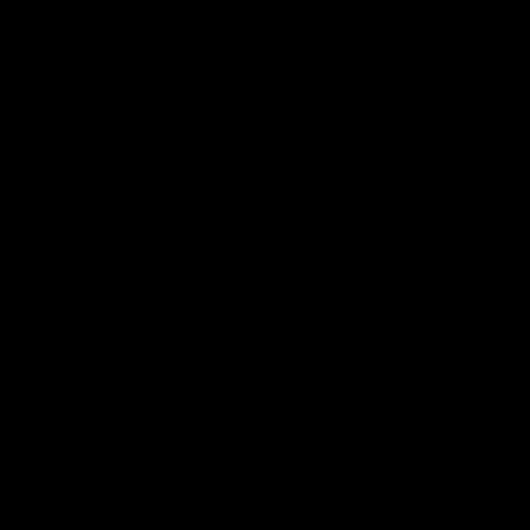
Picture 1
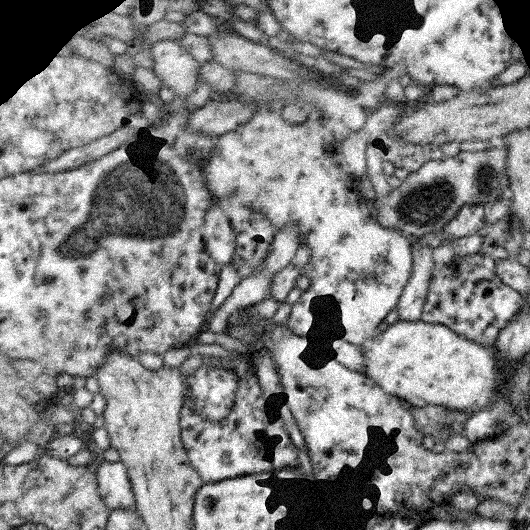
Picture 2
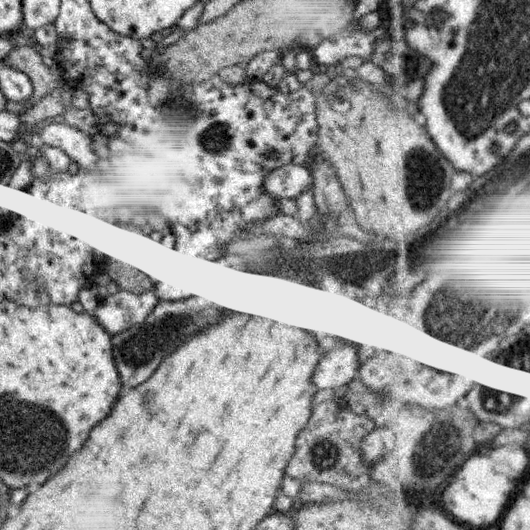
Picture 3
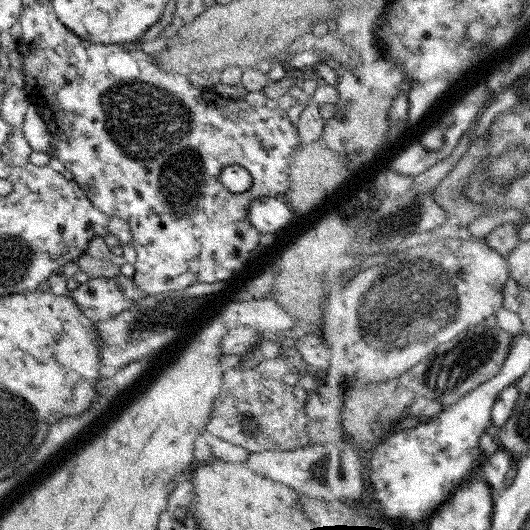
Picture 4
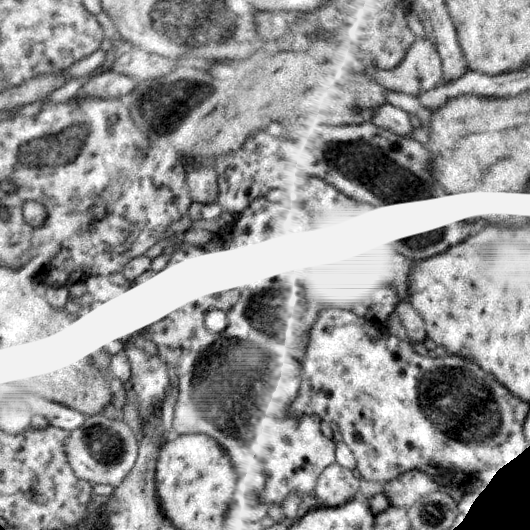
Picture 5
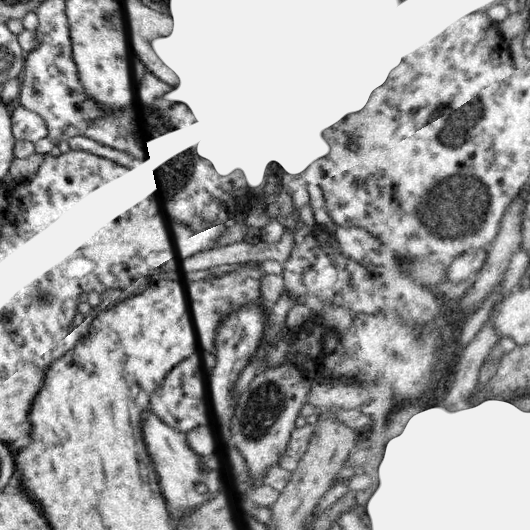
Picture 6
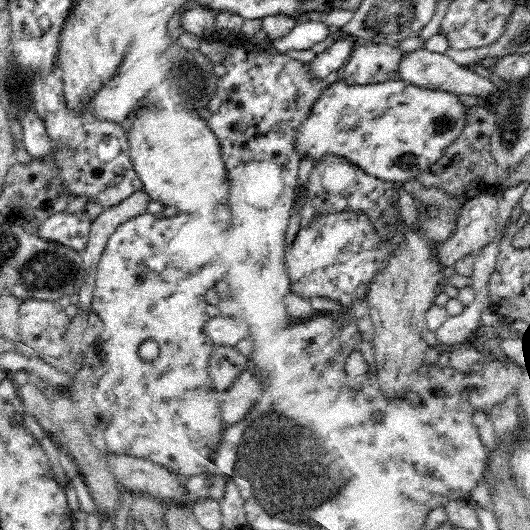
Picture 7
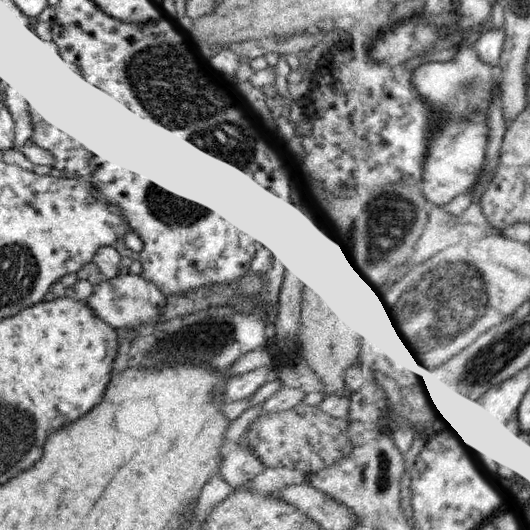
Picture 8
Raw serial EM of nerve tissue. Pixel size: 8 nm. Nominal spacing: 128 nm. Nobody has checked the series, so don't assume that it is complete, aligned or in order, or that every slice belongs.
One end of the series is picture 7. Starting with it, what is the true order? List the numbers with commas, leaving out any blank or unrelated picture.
7, 2, 6, 5, 8, 4, 3

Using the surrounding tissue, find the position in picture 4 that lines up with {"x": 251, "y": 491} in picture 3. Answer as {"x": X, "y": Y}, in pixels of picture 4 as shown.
{"x": 175, "y": 448}

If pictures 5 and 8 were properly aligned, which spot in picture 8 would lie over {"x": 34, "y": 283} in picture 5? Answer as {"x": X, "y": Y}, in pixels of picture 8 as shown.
{"x": 342, "y": 25}

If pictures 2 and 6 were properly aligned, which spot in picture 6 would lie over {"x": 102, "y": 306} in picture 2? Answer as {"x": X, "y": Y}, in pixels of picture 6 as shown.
{"x": 372, "y": 131}

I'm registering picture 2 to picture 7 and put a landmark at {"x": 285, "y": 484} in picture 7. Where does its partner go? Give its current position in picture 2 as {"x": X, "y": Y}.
{"x": 121, "y": 185}

